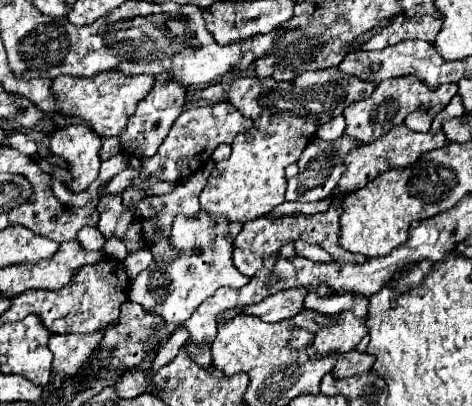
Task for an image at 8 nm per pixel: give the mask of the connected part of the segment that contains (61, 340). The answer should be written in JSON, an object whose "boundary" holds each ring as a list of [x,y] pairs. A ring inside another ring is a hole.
{"boundary":[[[105,328],[89,334],[51,334],[49,350],[53,352],[53,376],[55,384],[63,376],[73,376],[79,372],[79,364],[87,360],[87,356],[99,346],[103,340]]]}

